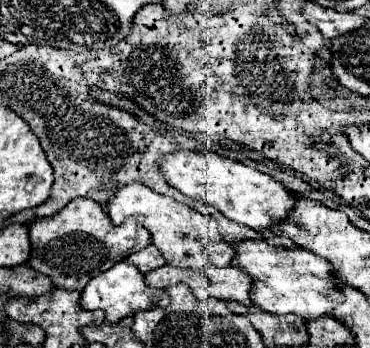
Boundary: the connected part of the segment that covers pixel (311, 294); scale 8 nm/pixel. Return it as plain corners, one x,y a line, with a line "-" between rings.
244,239
234,245
234,263
252,277
252,303
268,313
294,313
304,319
316,319
330,315
340,303
340,291
336,291
336,277
328,261
300,245
278,247
266,239

